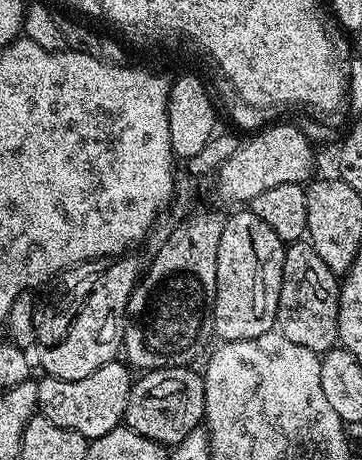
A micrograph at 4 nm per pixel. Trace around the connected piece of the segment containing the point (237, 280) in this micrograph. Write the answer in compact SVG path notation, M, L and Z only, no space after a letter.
M238 208L234 215L223 221L220 232L220 248L216 252L216 300L214 301L214 334L222 342L236 340L252 340L256 336L264 336L275 329L278 320L278 305L280 304L280 284L286 246L248 208Z

